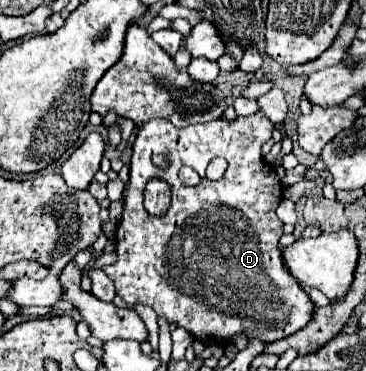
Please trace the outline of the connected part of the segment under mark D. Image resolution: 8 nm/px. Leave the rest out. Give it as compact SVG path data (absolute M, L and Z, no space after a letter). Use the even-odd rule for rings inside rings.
M256 113L256 115L250 115L250 117L238 117L236 121L228 123L224 119L218 119L218 121L208 121L208 123L198 123L198 125L190 125L186 129L174 129L174 125L168 125L170 121L148 121L148 123L142 123L138 133L136 133L136 139L132 143L132 159L130 159L130 179L124 187L124 193L122 193L122 205L124 205L124 211L122 211L122 219L120 219L120 225L116 229L116 253L118 253L118 261L114 265L108 265L104 267L104 273L114 281L116 285L116 293L126 301L126 303L144 303L144 305L150 305L160 317L166 317L168 323L176 321L178 327L184 327L186 331L190 331L194 337L200 337L200 335L208 335L212 337L216 343L228 343L234 339L236 333L244 333L246 337L262 337L262 341L266 343L272 343L272 341L278 341L282 337L288 337L290 333L296 333L298 329L302 329L302 325L306 325L306 321L310 321L312 313L314 313L314 305L308 297L308 293L298 285L298 281L294 281L294 277L288 273L286 265L284 265L284 257L282 257L282 249L278 245L278 239L282 237L282 221L276 217L276 207L282 199L282 181L280 177L276 175L274 167L270 167L262 155L260 155L260 149L262 145L272 137L272 131L274 131L274 125L268 117L264 117L264 113ZM154 153L164 153L168 159L170 159L170 167L168 169L158 169L154 163L152 163L152 155ZM216 157L224 157L228 161L228 169L224 173L222 179L218 181L210 181L206 179L206 167L212 159ZM180 167L192 167L196 173L200 173L200 177L204 179L200 185L196 187L186 187L180 183L178 179L178 171ZM150 179L162 179L170 185L172 189L172 201L170 201L170 207L164 215L160 217L152 217L146 209L144 209L144 187Z

